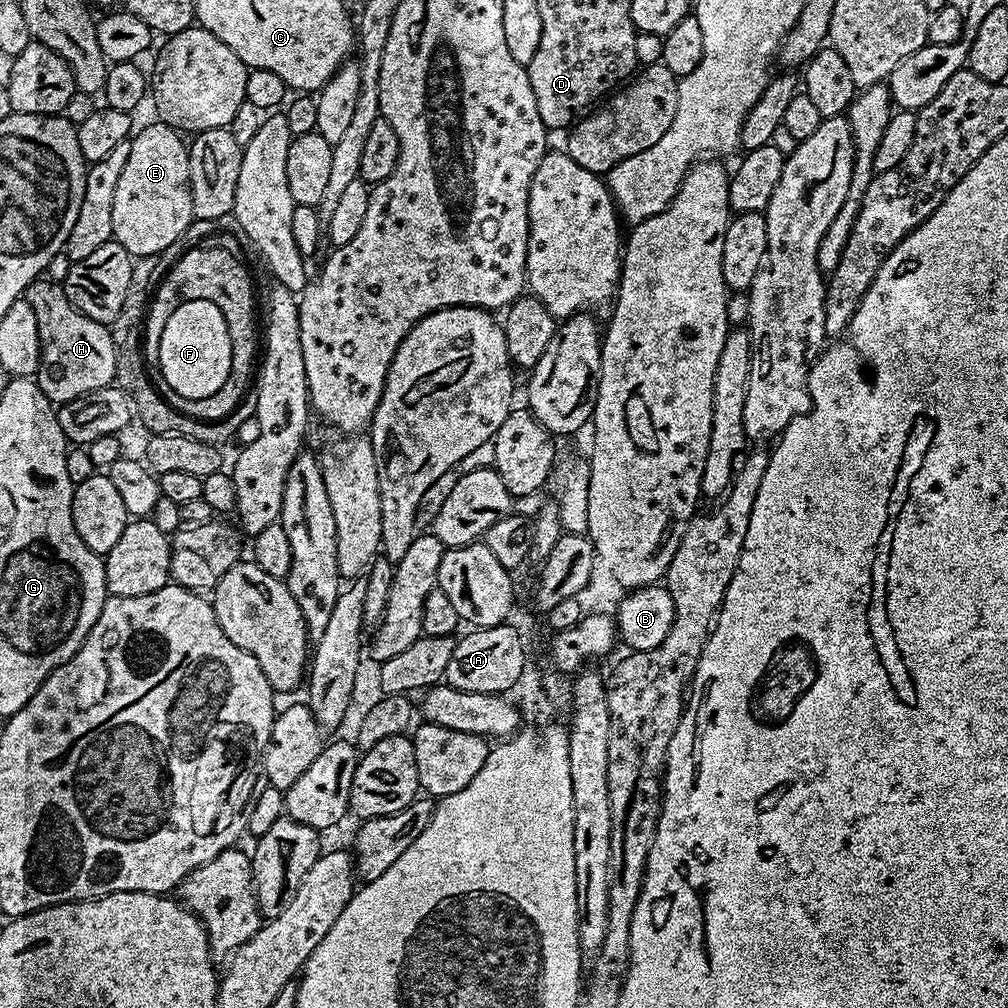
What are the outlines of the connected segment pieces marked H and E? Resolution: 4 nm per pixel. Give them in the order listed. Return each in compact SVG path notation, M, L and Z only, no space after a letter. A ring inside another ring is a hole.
M47 278L35 280L28 288L26 299L38 318L40 369L34 379L49 400L62 405L67 400L109 387L115 381L116 351L109 325L84 316L66 298L63 287Z
M151 123L131 137L130 158L126 158L122 178L118 178L118 190L114 190L112 235L133 258L157 257L194 219L189 145L169 124Z

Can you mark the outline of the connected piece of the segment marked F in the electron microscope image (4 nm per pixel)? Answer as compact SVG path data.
M185 301L180 304L162 330L160 342L160 370L170 389L182 398L210 398L230 374L230 330L226 330L226 318L214 302Z

